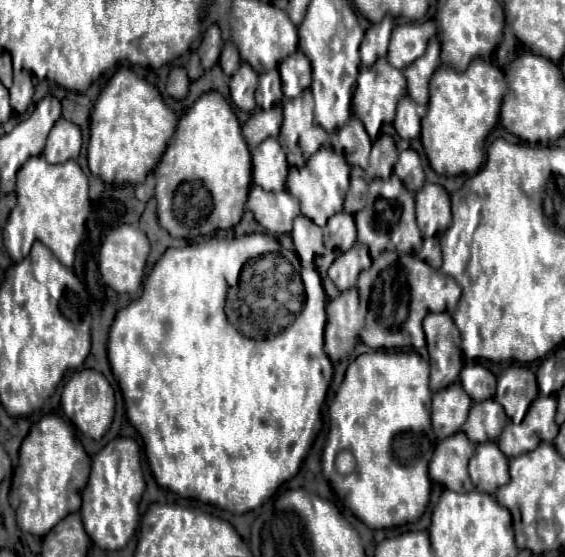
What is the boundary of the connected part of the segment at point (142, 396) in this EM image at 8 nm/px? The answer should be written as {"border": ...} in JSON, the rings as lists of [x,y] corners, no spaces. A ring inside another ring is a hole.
{"border":[[[166,231],[165,234],[169,238],[167,246],[174,247],[175,240],[179,245],[182,240],[182,247],[184,247],[183,243],[185,241],[185,248],[169,248],[163,256],[161,254],[155,260],[151,260],[151,254],[149,254],[146,264],[146,267],[149,268],[147,268],[146,272],[149,272],[151,267],[153,267],[153,270],[149,272],[149,276],[147,276],[147,280],[143,284],[141,298],[131,302],[129,306],[121,308],[115,314],[115,320],[113,320],[111,328],[109,328],[109,342],[107,342],[109,364],[111,364],[111,370],[113,370],[113,376],[117,378],[119,388],[123,392],[123,400],[125,400],[125,406],[127,406],[127,418],[143,438],[145,452],[147,452],[147,458],[149,458],[149,466],[151,466],[151,472],[153,472],[157,484],[167,488],[167,490],[171,490],[171,492],[175,492],[175,494],[179,494],[179,496],[183,496],[183,498],[197,498],[197,500],[201,500],[205,504],[213,504],[213,506],[217,506],[221,510],[227,510],[227,512],[233,512],[233,514],[245,514],[249,510],[259,508],[265,500],[269,500],[277,492],[277,488],[298,473],[302,461],[312,446],[316,432],[322,427],[321,409],[326,399],[329,384],[331,384],[331,378],[333,378],[333,363],[327,358],[327,354],[323,350],[324,330],[327,320],[325,309],[327,296],[319,272],[315,268],[303,268],[302,266],[300,275],[304,292],[307,292],[307,300],[305,300],[301,314],[295,318],[295,322],[291,326],[287,326],[277,336],[260,339],[241,336],[229,324],[227,312],[225,312],[227,294],[229,294],[229,288],[231,288],[229,284],[237,282],[238,290],[245,262],[256,256],[259,257],[263,254],[274,252],[273,236],[263,233],[233,236],[232,234],[227,235],[227,233],[223,232],[222,234],[219,232],[217,235],[207,237],[199,243],[190,244],[184,238],[177,240],[172,238]]]}

